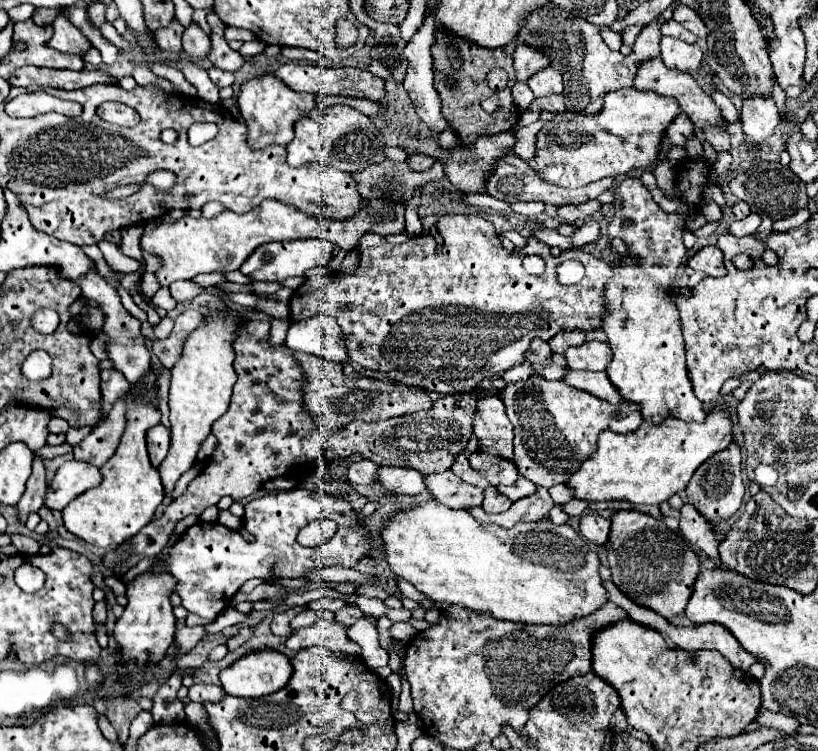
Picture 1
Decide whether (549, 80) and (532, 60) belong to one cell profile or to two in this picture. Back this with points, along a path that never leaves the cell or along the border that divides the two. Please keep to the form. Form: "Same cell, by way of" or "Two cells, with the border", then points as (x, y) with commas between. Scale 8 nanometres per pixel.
Two cells, with the border (527, 83), (536, 73), (538, 73), (538, 71), (542, 71), (542, 69), (546, 69), (546, 67), (551, 66)

